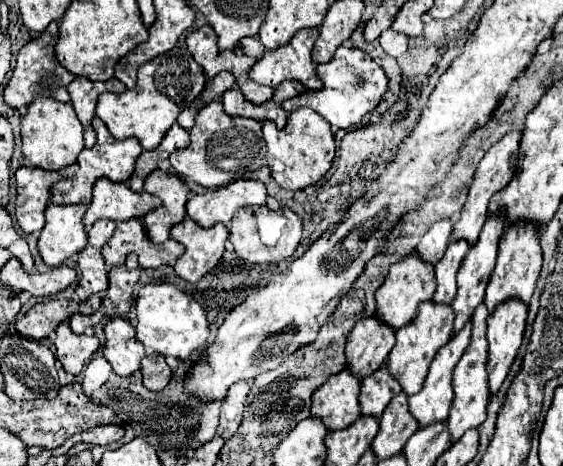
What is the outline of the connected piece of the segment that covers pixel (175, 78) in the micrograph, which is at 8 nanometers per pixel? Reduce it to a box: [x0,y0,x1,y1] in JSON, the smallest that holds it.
[96,43,204,149]

